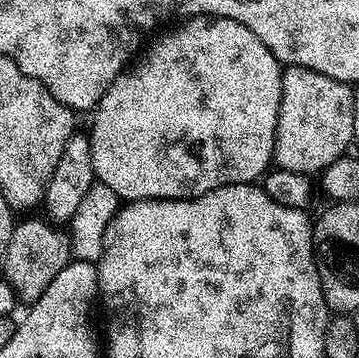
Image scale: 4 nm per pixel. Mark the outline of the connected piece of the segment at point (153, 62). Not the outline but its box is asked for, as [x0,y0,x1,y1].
[89,16,284,203]

